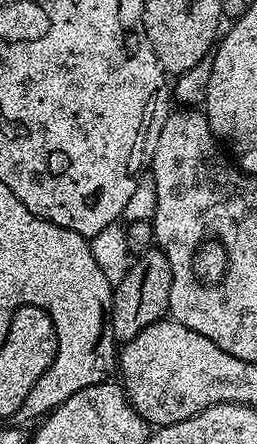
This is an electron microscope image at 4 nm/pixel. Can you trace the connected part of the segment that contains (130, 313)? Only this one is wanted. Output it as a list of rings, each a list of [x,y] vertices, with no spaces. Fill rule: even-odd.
[[[158,247],[138,254],[132,260],[128,274],[114,286],[111,299],[111,316],[109,333],[116,342],[131,341],[145,327],[164,320],[169,313],[169,291],[173,287],[173,267],[169,267],[169,259]]]

